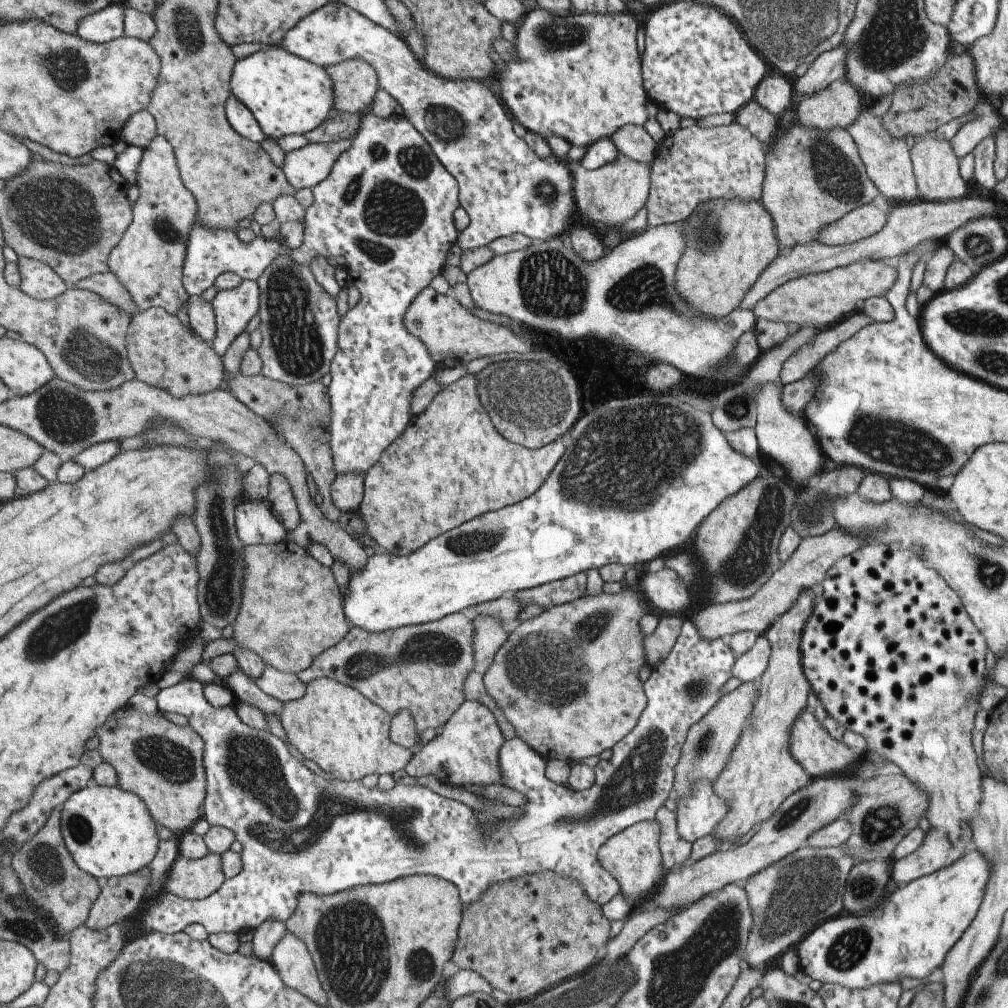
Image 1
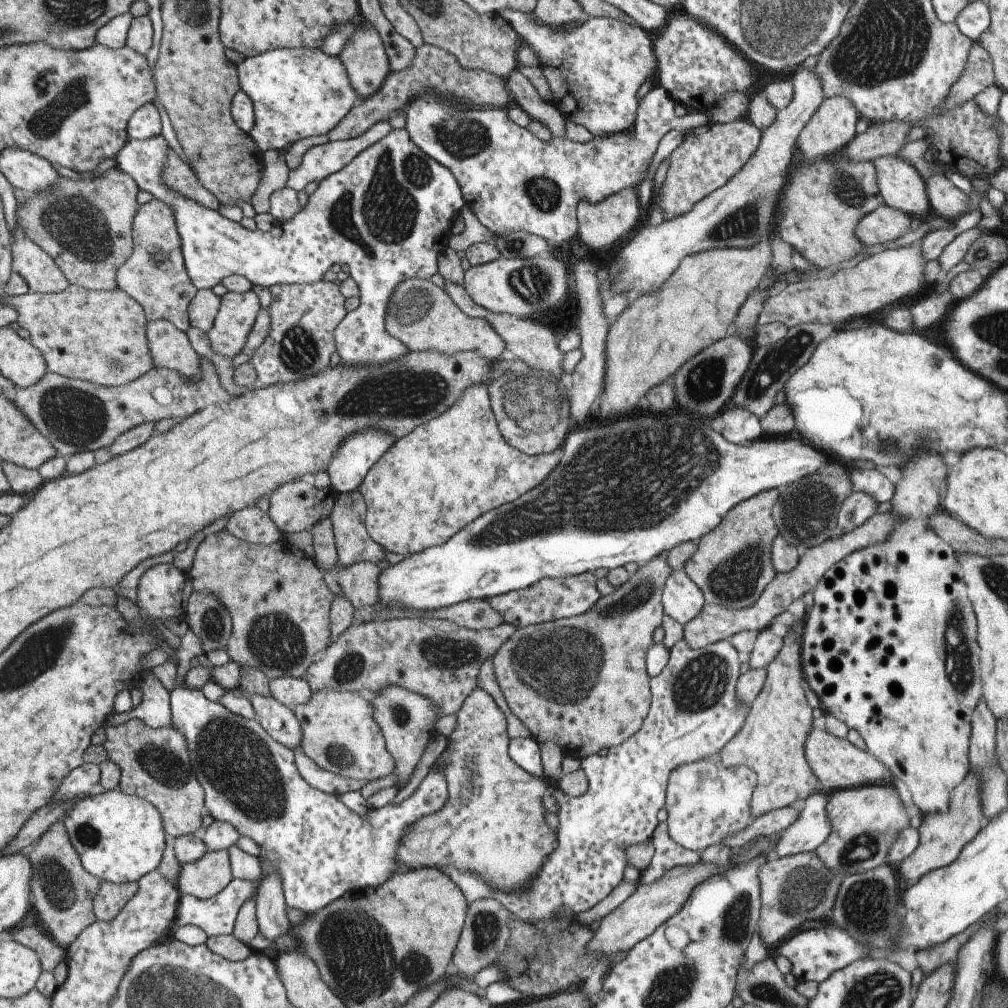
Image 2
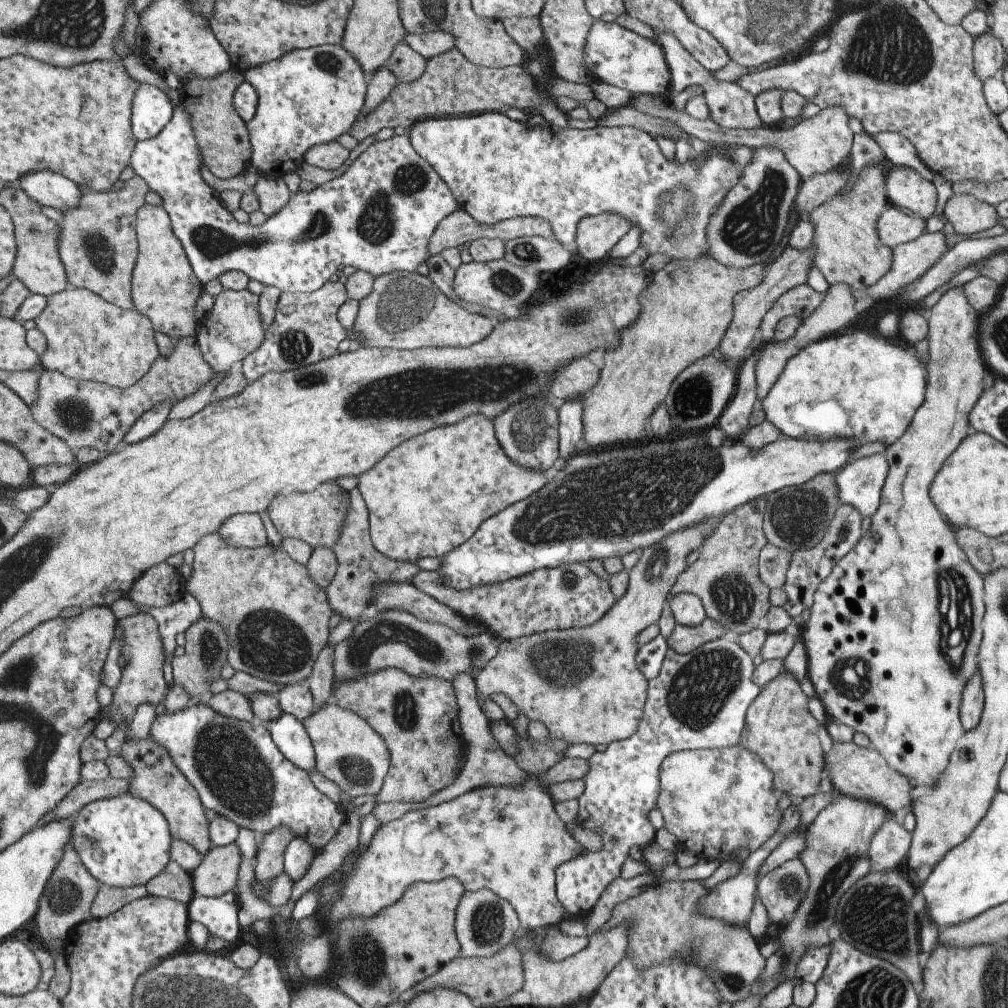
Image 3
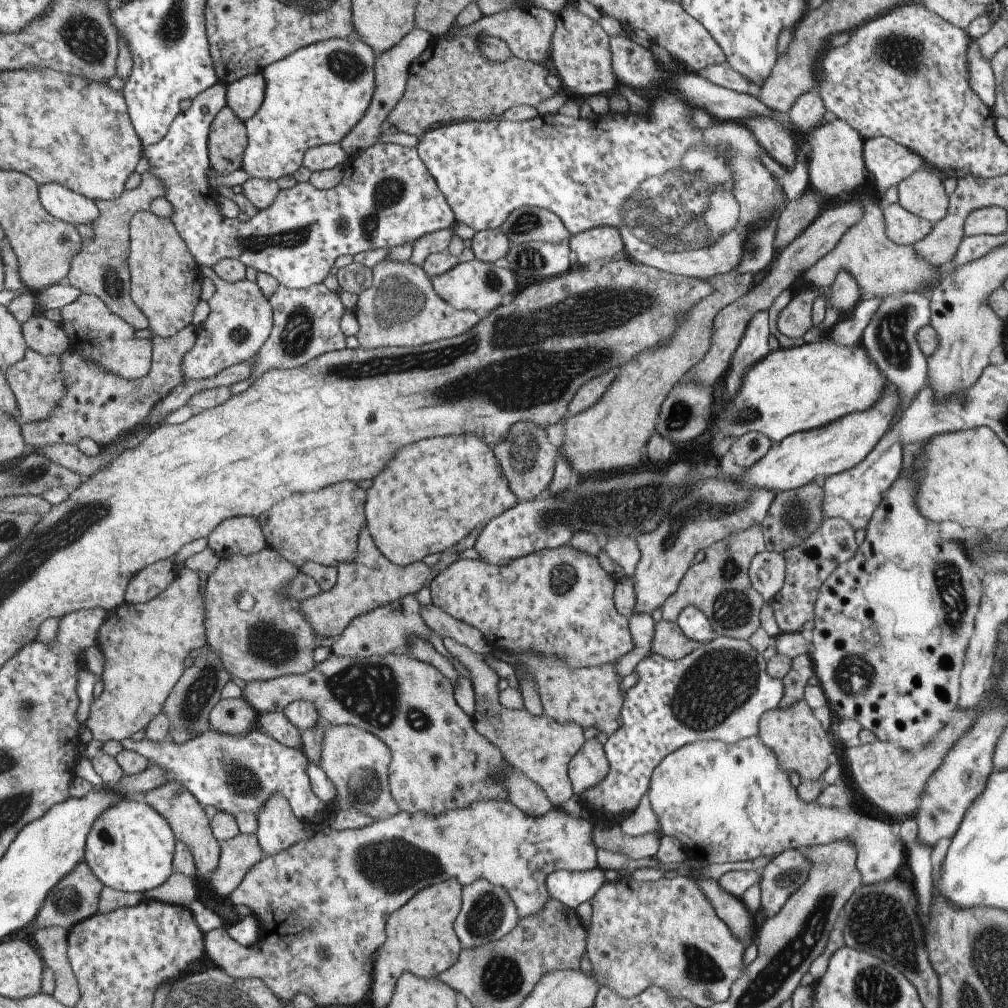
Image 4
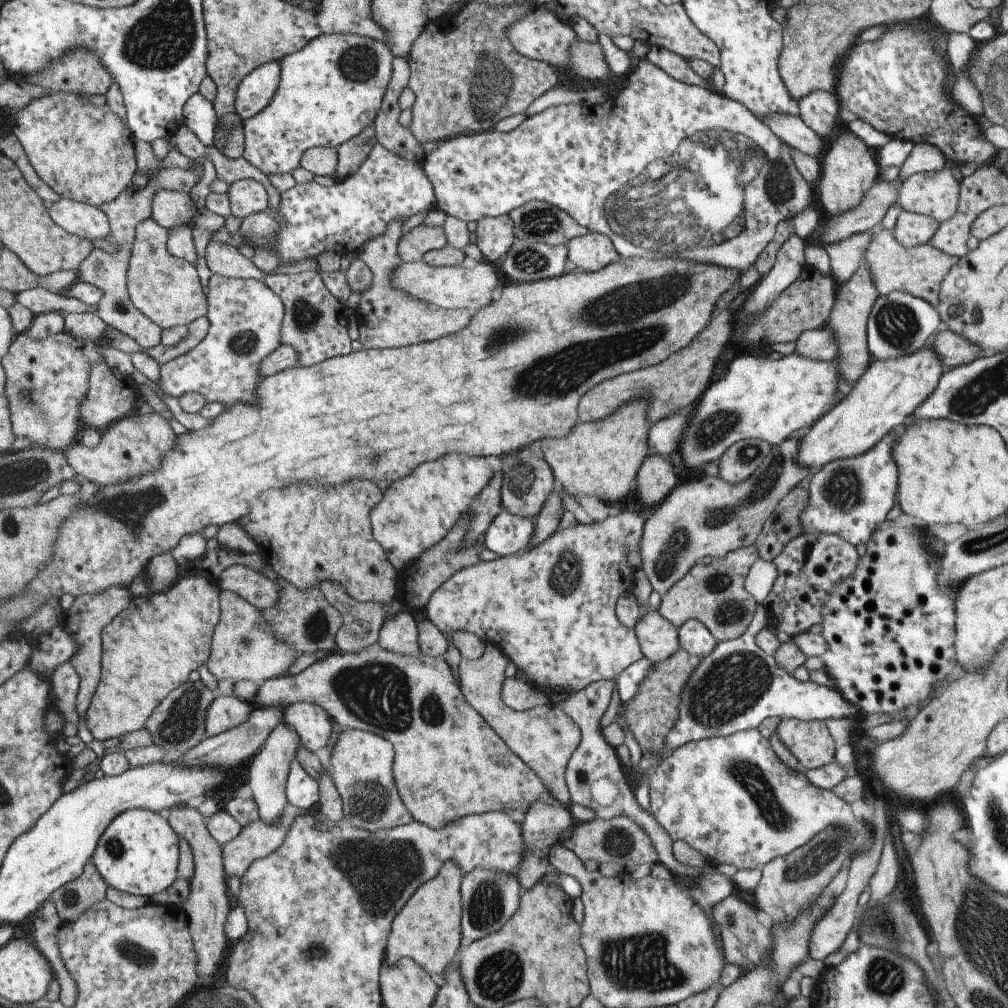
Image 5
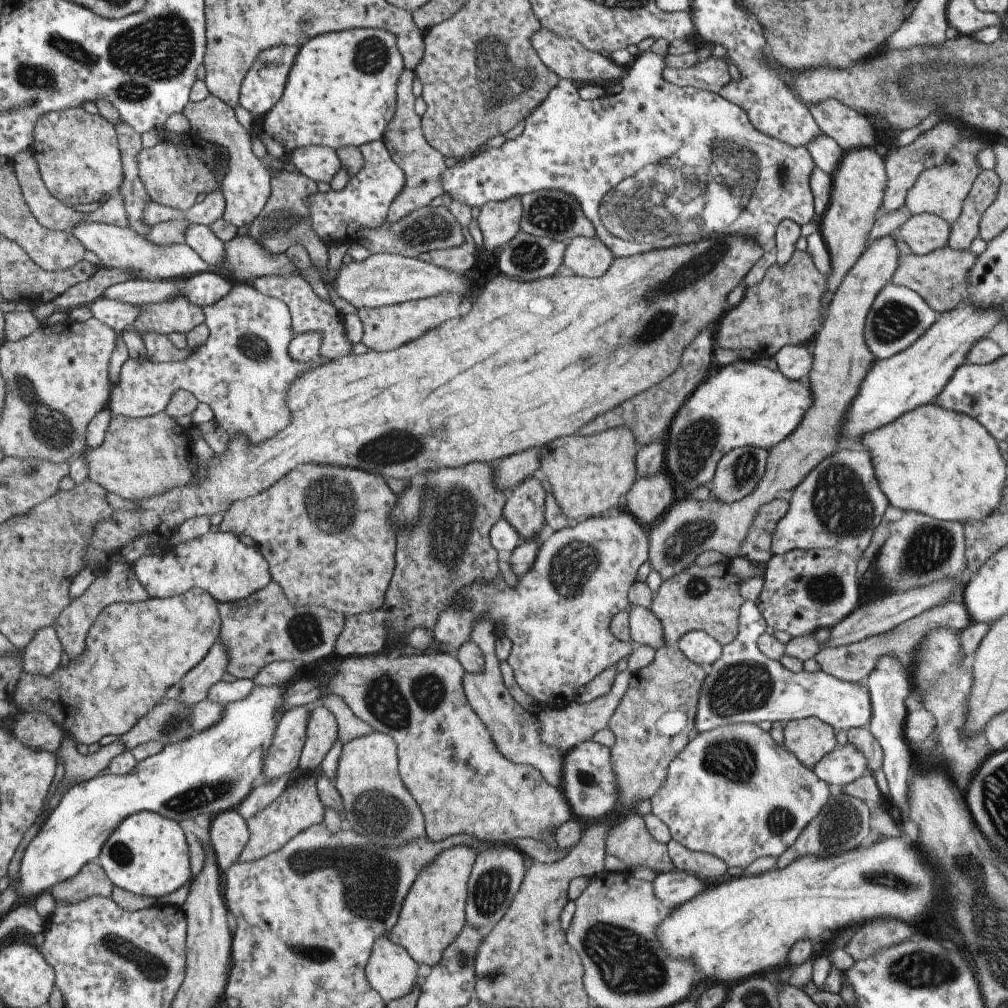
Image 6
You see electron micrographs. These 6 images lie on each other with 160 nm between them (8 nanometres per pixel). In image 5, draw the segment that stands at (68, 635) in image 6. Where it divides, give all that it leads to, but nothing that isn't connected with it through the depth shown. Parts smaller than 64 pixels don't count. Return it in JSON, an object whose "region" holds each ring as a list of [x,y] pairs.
{"region":[[[107,588],[99,594],[85,594],[74,598],[73,604],[69,606],[69,610],[65,610],[58,617],[58,628],[61,628],[63,632],[67,632],[73,642],[77,644],[77,652],[71,656],[71,666],[75,668],[75,673],[78,677],[78,692],[77,698],[75,698],[75,712],[77,716],[83,716],[86,714],[89,707],[91,698],[95,693],[97,684],[99,684],[100,678],[100,633],[103,626],[119,613],[123,611],[123,608],[127,608],[131,598],[128,588]]]}

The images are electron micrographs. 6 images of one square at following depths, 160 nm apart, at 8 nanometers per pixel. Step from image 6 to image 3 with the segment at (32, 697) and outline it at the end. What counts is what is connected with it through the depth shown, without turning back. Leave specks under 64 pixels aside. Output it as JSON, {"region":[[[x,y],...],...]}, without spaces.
{"region":[[[141,610],[135,614],[116,619],[116,627],[121,630],[121,638],[123,638],[119,657],[123,657],[125,662],[120,667],[121,677],[117,685],[111,688],[111,702],[106,707],[101,706],[98,712],[99,721],[93,727],[92,735],[99,740],[105,740],[121,722],[130,723],[139,705],[157,706],[169,689],[169,686],[165,685],[161,672],[164,654],[155,619]]]}

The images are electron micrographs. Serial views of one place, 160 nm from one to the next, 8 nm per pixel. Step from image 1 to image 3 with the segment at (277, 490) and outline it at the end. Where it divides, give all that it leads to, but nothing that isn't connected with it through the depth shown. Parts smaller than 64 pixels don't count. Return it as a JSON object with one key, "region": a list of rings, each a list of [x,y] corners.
{"region":[[[335,481],[320,484],[312,491],[291,496],[277,496],[269,508],[267,518],[282,539],[297,539],[308,544],[312,549],[317,547],[331,548],[340,535],[340,529],[348,509],[348,492],[339,487]]]}

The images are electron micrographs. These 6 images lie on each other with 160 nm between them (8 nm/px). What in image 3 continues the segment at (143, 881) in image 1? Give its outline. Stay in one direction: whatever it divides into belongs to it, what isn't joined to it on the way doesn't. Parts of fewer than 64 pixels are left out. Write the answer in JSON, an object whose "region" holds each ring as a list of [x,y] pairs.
{"region":[[[100,885],[90,906],[91,916],[93,919],[102,919],[119,910],[123,905],[143,898],[145,895],[144,885],[121,888]]]}

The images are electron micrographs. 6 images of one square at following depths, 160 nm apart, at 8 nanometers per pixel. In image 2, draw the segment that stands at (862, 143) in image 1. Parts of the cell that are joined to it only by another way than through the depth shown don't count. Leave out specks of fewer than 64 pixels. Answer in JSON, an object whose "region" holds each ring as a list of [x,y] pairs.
{"region":[[[893,155],[873,160],[876,183],[883,204],[910,217],[929,212],[926,184],[922,176],[907,162]]]}

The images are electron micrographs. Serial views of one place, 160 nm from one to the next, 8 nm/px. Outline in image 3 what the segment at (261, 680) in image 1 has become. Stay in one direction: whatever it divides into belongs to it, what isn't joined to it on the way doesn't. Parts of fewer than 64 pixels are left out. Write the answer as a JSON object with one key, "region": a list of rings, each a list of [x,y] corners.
{"region":[[[305,682],[285,685],[274,697],[283,713],[301,722],[313,714],[312,696]]]}

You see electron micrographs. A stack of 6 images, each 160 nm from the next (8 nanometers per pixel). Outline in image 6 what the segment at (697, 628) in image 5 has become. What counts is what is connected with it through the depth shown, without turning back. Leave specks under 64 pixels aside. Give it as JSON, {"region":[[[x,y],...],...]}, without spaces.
{"region":[[[702,631],[683,634],[675,647],[687,660],[706,668],[721,656],[722,648],[709,634]]]}

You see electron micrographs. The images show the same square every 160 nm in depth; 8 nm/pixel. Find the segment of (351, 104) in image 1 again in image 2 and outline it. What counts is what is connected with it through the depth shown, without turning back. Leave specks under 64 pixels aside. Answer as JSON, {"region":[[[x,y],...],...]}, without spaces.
{"region":[[[361,18],[361,24],[352,30],[338,57],[345,67],[351,86],[359,100],[372,95],[389,74],[388,60],[383,50],[381,39],[375,27]]]}

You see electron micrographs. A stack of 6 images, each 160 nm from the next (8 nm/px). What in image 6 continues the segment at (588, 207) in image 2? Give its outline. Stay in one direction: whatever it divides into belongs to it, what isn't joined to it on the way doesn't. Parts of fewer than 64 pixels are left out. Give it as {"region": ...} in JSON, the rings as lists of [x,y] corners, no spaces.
{"region":[[[576,237],[565,246],[562,264],[573,275],[597,278],[607,270],[613,259],[613,254],[595,237]]]}

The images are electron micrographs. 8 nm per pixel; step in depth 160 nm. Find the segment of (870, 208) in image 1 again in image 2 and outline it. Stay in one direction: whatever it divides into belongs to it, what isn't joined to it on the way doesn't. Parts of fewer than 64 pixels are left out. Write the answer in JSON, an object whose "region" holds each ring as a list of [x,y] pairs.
{"region":[[[880,204],[856,224],[856,237],[863,246],[893,242],[911,230],[909,216],[900,210]]]}

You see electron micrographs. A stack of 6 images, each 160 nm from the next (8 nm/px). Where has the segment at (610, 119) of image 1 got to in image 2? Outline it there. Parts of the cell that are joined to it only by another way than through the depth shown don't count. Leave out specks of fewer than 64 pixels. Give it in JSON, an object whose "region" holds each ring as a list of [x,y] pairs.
{"region":[[[525,15],[512,27],[521,32],[521,38],[539,57],[538,66],[553,91],[552,104],[565,121],[569,118],[583,125],[592,136],[610,135],[635,126],[635,92],[647,78],[654,80],[656,70],[653,40],[640,26],[591,17],[569,34],[563,34],[563,28],[553,32]]]}

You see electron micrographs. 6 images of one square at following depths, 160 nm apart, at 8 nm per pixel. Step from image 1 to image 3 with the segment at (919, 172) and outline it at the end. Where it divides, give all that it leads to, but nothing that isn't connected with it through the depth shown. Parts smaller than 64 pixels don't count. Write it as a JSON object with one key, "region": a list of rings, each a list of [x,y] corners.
{"region":[[[951,195],[944,204],[943,214],[958,236],[987,230],[995,226],[999,218],[993,205],[971,195]]]}

